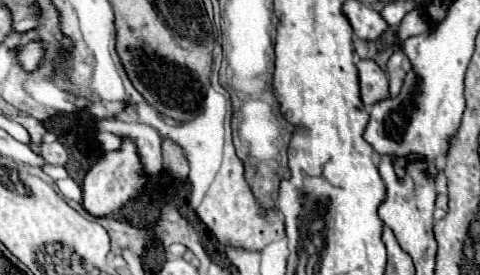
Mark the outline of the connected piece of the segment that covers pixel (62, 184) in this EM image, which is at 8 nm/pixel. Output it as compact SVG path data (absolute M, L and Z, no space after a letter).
M65 178L65 180L57 180L55 182L57 188L61 190L63 196L67 196L69 200L75 200L75 202L81 202L81 188L71 180L71 178Z

